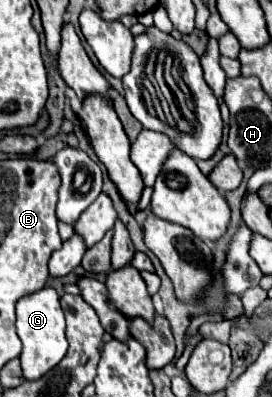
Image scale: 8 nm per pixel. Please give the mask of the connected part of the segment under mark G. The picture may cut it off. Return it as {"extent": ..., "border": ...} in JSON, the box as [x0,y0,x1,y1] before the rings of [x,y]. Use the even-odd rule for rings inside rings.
{"extent":[16,287,68,381],"border":[[[44,287],[40,293],[26,295],[24,299],[16,303],[16,331],[24,345],[20,353],[20,365],[22,365],[24,379],[36,381],[62,361],[68,349],[66,321],[64,321],[64,313],[62,313],[62,307],[60,307],[60,301],[54,289]]]}

